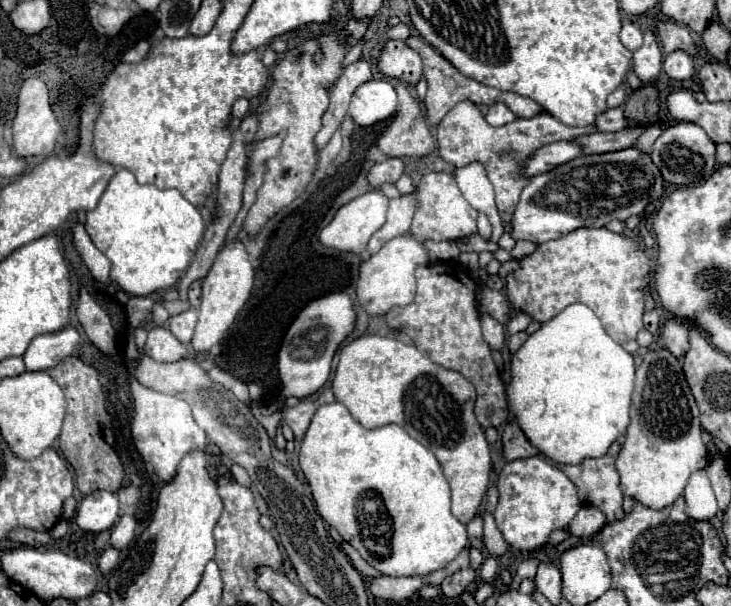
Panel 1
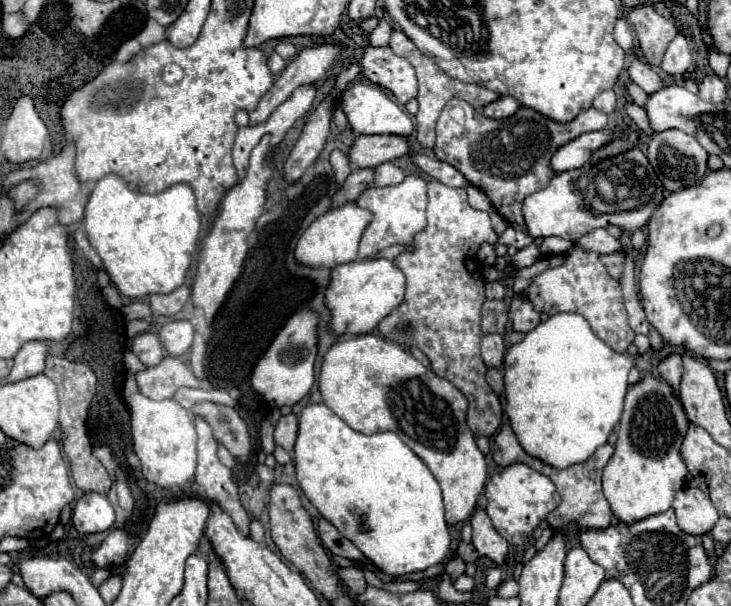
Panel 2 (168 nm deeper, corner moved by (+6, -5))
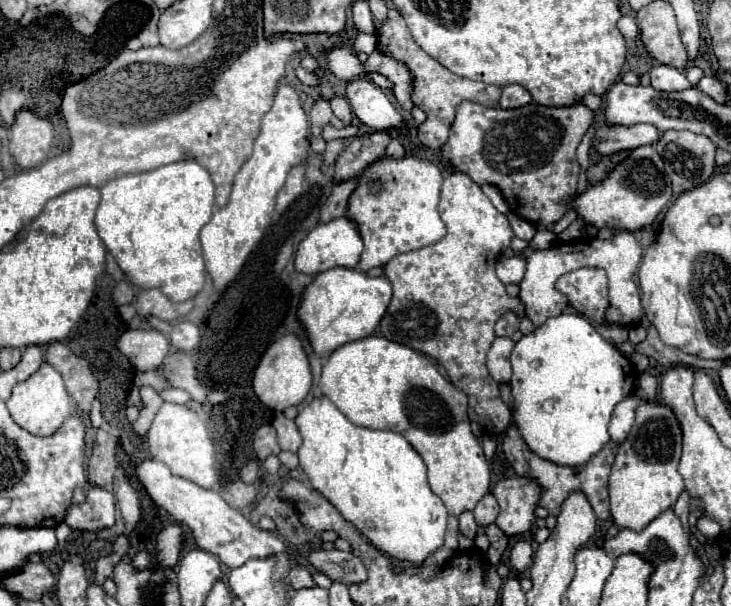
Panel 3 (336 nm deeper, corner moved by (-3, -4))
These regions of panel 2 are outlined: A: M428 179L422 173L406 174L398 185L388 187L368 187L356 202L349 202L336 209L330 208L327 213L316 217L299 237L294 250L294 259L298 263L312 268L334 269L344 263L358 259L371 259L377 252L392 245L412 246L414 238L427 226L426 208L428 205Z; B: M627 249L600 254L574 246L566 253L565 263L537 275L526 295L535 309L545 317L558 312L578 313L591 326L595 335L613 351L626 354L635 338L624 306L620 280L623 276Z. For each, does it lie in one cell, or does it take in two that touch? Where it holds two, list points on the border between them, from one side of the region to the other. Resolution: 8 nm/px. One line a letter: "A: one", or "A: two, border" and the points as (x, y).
A: two, border (355, 203), (366, 208), (372, 214), (358, 242), (358, 258)
B: two, border (600, 254), (598, 256), (600, 262), (607, 272), (619, 282)

